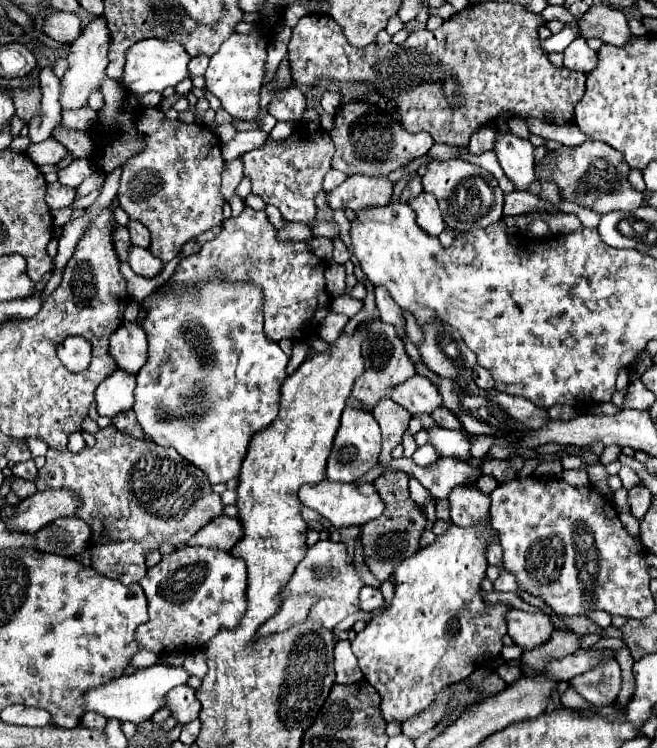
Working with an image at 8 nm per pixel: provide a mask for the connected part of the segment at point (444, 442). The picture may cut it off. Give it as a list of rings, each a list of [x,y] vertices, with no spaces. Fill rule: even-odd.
[[[433,428],[429,430],[429,442],[437,448],[439,456],[461,456],[469,458],[471,442],[463,430],[447,430],[447,428]]]

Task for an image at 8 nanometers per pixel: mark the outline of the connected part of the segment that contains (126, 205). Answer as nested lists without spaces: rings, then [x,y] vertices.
[[[165,120],[159,132],[145,138],[145,148],[123,164],[117,202],[129,214],[131,220],[139,220],[149,228],[151,232],[149,250],[163,262],[173,260],[187,240],[211,230],[213,226],[223,224],[221,208],[225,200],[219,192],[223,166],[225,160],[221,158],[221,140],[217,138],[217,134],[207,126],[199,126],[195,122],[185,124],[181,120]]]

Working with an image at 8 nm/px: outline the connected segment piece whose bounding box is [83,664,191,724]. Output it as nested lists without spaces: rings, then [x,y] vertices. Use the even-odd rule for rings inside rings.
[[[155,664],[149,668],[141,668],[131,676],[121,676],[111,680],[105,686],[99,686],[95,690],[89,690],[83,696],[85,710],[99,712],[105,718],[117,718],[117,720],[129,720],[133,724],[141,724],[149,720],[159,708],[165,706],[165,696],[171,688],[187,684],[191,674],[183,666],[167,666],[167,664]]]

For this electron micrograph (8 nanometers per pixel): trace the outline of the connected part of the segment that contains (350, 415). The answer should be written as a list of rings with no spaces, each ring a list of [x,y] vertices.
[[[345,408],[341,416],[341,426],[335,434],[331,456],[327,460],[327,478],[335,482],[357,480],[379,462],[379,452],[381,452],[381,430],[373,414],[357,408]]]

